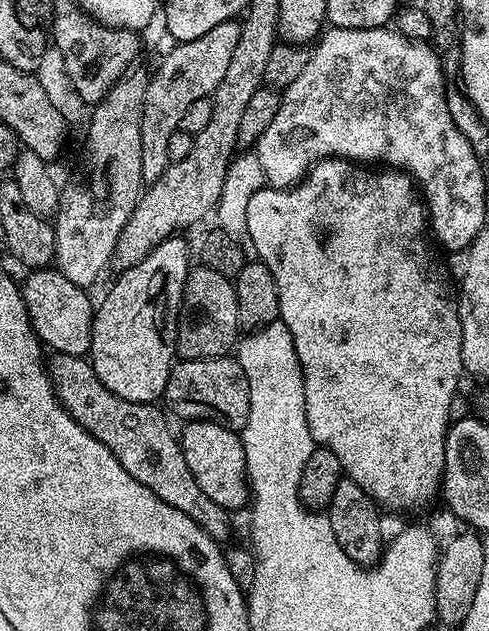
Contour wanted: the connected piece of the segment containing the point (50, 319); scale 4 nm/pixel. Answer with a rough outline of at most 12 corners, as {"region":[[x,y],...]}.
{"region":[[52,267],[20,285],[38,340],[63,356],[91,346],[94,301]]}

